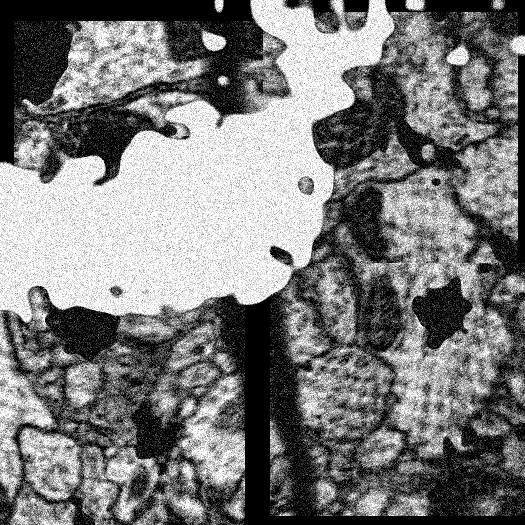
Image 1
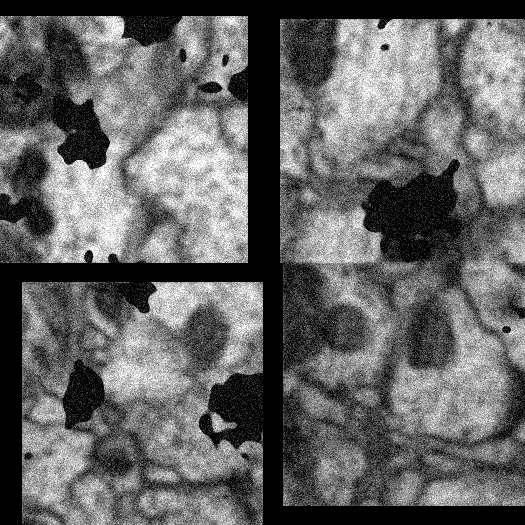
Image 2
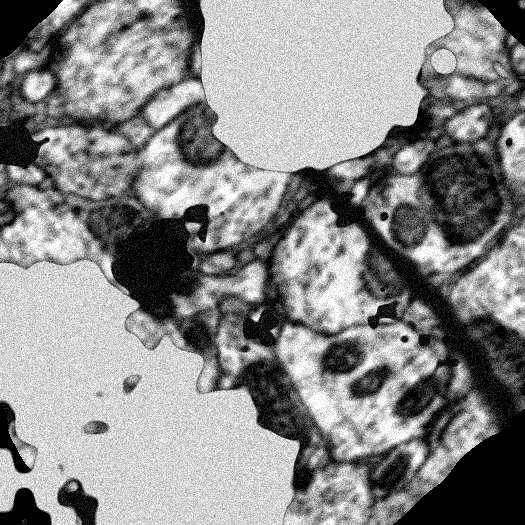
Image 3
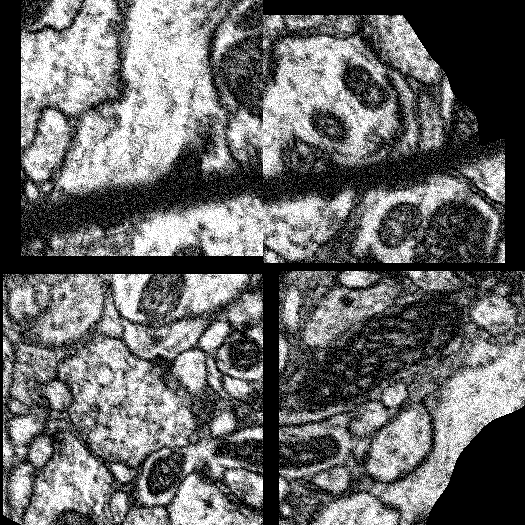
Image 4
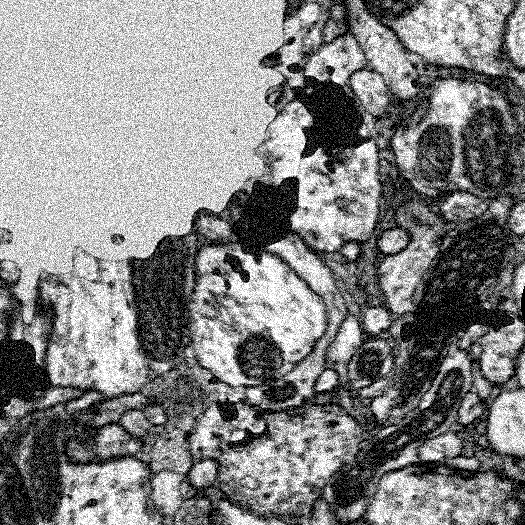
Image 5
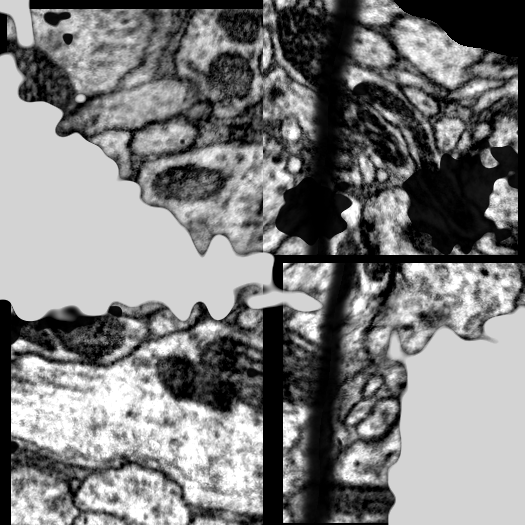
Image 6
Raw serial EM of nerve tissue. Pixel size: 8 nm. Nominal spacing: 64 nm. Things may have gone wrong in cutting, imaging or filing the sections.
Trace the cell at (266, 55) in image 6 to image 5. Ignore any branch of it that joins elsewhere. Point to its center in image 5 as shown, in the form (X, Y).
(459, 207)

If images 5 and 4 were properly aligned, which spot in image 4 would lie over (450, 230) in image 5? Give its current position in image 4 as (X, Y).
(411, 289)

